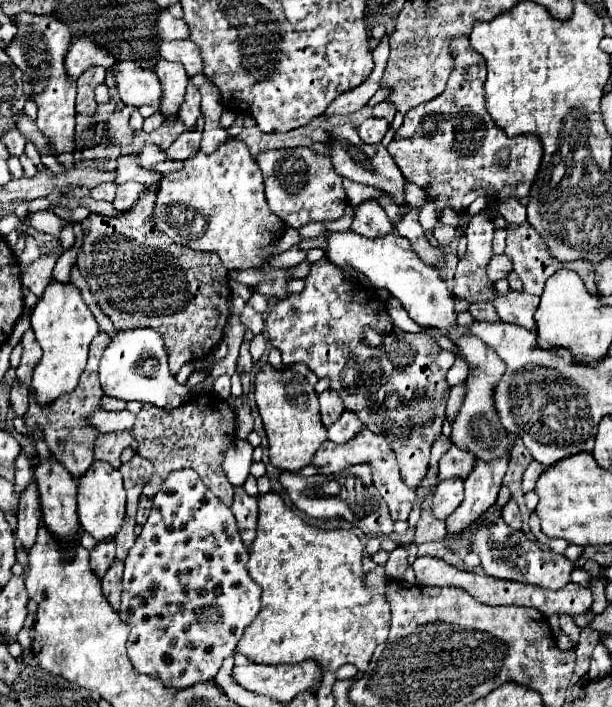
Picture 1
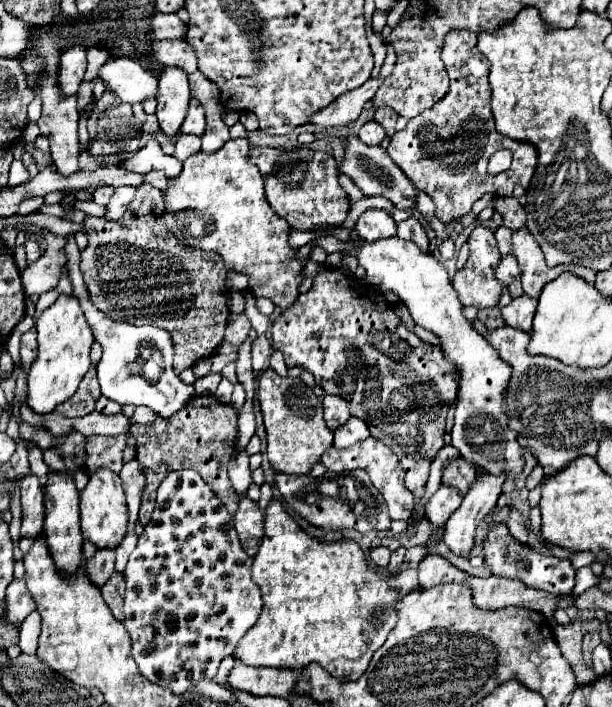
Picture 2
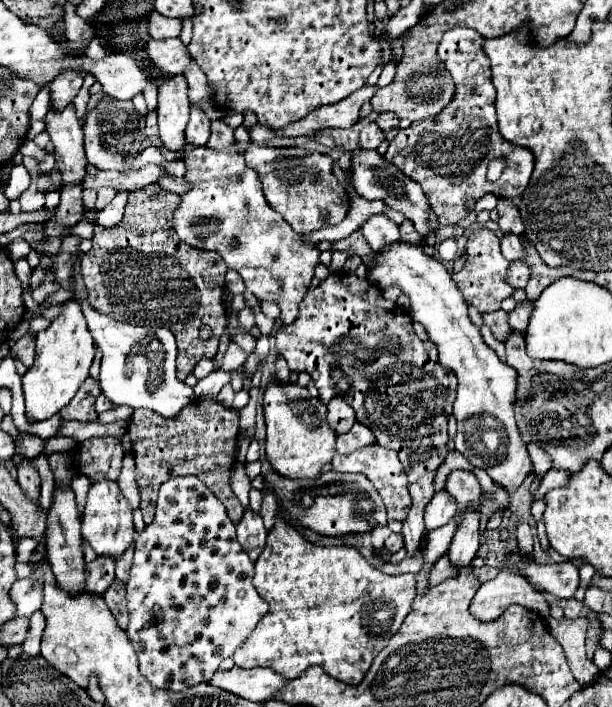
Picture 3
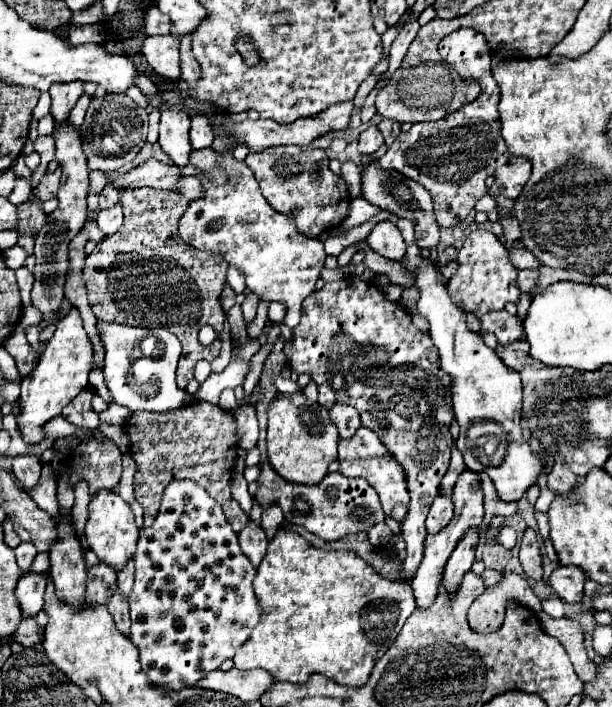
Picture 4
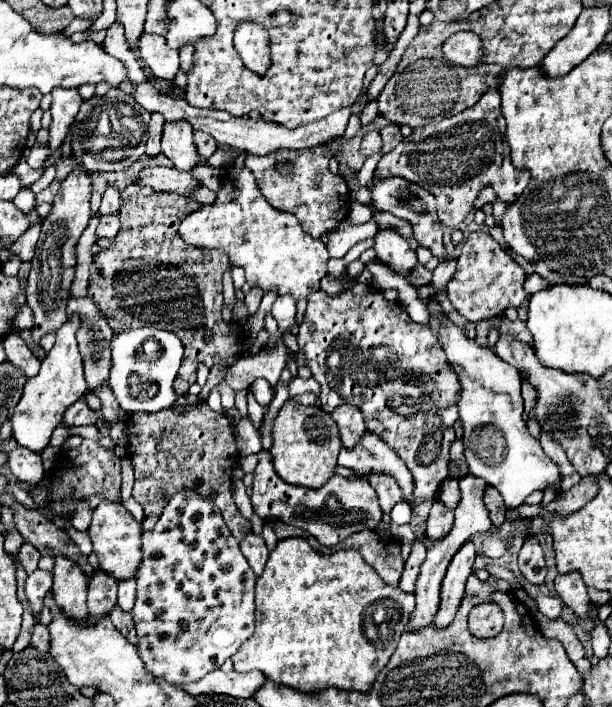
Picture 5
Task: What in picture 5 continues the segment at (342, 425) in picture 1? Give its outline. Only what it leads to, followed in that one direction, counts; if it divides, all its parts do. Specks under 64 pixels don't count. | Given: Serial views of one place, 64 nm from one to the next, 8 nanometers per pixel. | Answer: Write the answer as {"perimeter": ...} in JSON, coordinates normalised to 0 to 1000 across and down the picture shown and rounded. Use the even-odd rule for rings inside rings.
{"perimeter":[[[595,611],[582,631],[559,634],[552,645],[552,656],[578,665],[585,673],[611,665],[634,668],[647,673],[654,690],[660,693],[663,710],[673,707],[673,670],[667,668],[663,656],[647,645],[647,639],[641,639],[641,634],[634,634],[634,628],[627,628],[608,611]]]}

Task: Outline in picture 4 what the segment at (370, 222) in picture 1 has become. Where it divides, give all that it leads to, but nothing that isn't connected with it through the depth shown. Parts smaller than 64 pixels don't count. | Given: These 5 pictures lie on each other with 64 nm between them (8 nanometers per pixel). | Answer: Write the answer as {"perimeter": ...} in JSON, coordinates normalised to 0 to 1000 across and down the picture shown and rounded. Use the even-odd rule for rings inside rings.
{"perimeter":[[[624,311],[618,317],[611,317],[611,322],[605,325],[598,342],[605,345],[605,351],[611,356],[618,356],[627,365],[647,368],[647,362],[660,362],[660,339],[654,334],[654,325],[647,322],[647,317]]]}

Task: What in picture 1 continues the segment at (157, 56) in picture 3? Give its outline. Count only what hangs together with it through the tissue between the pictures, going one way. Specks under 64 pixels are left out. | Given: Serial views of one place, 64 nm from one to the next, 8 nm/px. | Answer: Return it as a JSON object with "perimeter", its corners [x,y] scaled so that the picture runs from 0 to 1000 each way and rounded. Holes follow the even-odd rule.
{"perimeter":[[[284,57],[261,62],[261,79],[278,88],[301,91],[307,107],[320,107],[333,102],[333,85],[327,79],[327,68],[314,57]]]}

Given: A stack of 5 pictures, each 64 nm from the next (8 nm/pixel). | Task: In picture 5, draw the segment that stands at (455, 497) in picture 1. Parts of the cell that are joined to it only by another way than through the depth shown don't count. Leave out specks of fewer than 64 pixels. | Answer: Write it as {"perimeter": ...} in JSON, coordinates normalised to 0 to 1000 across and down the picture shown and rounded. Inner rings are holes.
{"perimeter":[[[712,707],[703,719],[696,755],[699,755],[699,761],[725,758],[725,752],[732,752],[732,747],[739,747],[739,721],[722,707]]]}

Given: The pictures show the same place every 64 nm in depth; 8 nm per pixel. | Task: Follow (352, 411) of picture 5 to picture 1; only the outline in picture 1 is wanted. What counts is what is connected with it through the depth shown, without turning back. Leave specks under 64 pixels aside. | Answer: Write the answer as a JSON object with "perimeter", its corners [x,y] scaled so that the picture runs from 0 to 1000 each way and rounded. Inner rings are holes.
{"perimeter":[[[542,552],[520,557],[520,566],[523,566],[526,600],[536,605],[536,600],[542,600],[542,594],[549,594],[549,588],[556,588],[556,583],[562,583],[562,571],[559,571],[556,560],[549,560],[549,554],[542,554]]]}

